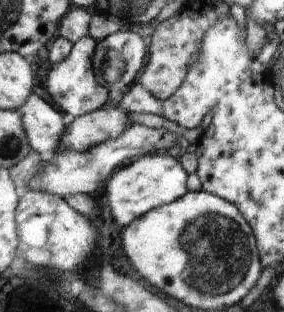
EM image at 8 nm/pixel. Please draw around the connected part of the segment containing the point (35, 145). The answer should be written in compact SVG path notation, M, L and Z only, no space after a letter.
M32 93L16 111L22 117L32 151L38 154L59 152L59 140L62 139L66 124L49 103L46 104L40 96Z

